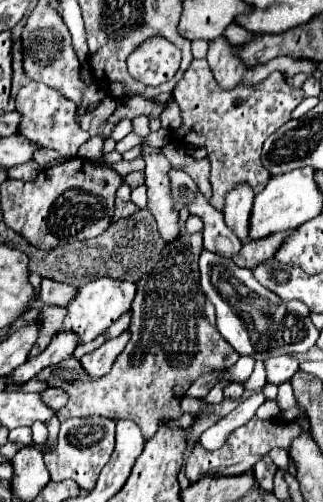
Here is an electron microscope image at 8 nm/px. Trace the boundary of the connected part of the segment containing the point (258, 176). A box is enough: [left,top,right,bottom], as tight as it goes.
[173,59,303,209]

